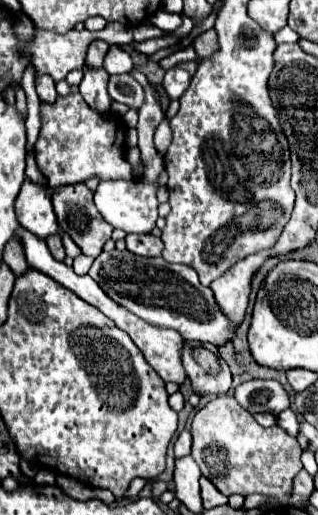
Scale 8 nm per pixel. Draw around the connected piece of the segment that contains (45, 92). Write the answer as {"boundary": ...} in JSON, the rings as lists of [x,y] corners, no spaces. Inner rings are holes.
{"boundary":[[[36,77],[36,91],[40,95],[42,101],[54,101],[56,99],[56,85],[54,85],[54,79],[52,77]]]}

